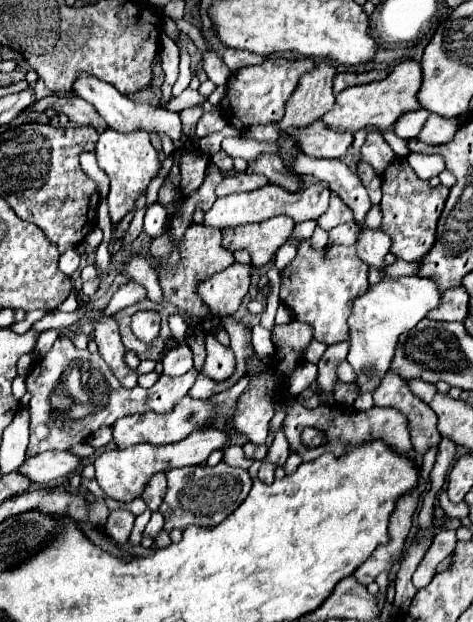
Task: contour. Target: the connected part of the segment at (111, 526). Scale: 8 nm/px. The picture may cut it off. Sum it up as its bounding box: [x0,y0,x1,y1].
[106,509,134,545]

